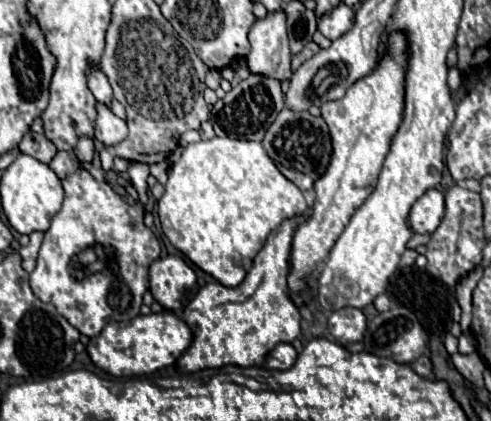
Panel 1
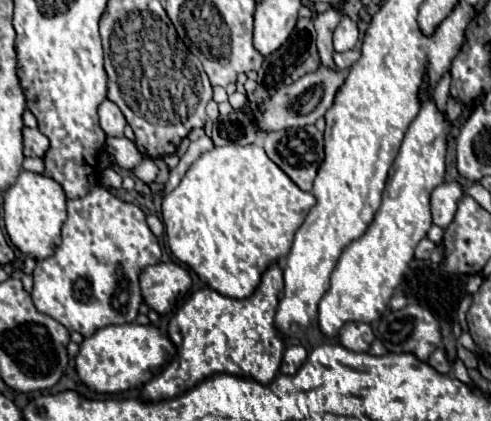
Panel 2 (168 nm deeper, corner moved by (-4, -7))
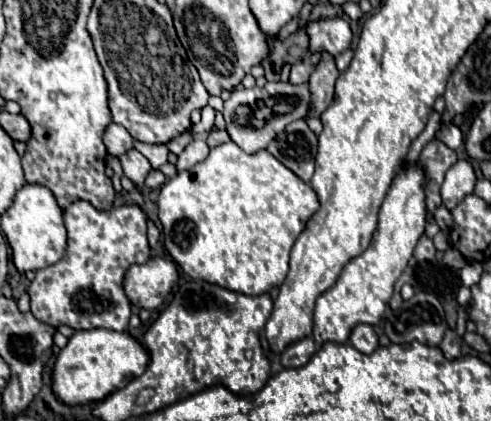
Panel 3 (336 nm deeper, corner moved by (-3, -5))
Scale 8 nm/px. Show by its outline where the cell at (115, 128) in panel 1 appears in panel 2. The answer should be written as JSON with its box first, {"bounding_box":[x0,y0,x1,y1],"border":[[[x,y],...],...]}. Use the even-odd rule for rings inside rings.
{"bounding_box":[106,138,144,170],"border":[[[106,138],[106,150],[124,170],[134,170],[144,160],[138,148],[134,148],[134,142],[130,142],[128,138]]]}

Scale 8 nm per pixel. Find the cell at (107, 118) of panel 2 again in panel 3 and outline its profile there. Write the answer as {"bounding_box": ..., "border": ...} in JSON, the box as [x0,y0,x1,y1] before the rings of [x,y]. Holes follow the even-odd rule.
{"bounding_box":[103,122,133,156],"border":[[[111,122],[111,124],[105,128],[103,140],[105,140],[107,152],[113,154],[113,156],[121,156],[125,150],[131,150],[131,148],[133,148],[133,138],[131,138],[131,134],[129,134],[121,124],[115,124],[115,122]]]}

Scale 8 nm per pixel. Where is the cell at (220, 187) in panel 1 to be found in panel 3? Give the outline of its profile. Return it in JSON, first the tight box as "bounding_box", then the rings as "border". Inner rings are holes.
{"bounding_box":[157,142,319,296],"border":[[[227,142],[211,148],[203,162],[165,182],[159,192],[157,206],[159,220],[163,224],[165,248],[185,274],[193,280],[205,280],[233,292],[257,296],[285,280],[291,246],[305,228],[309,216],[319,208],[319,200],[309,184],[297,178],[267,150],[247,154],[235,142]]]}

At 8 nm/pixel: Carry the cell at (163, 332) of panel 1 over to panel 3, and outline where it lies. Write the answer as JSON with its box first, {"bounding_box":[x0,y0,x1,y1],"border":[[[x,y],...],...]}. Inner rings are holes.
{"bounding_box":[53,328,149,404],"border":[[[107,328],[77,330],[57,356],[53,370],[53,392],[63,404],[99,402],[121,390],[133,378],[139,378],[147,366],[149,350],[145,350],[145,344],[129,332],[115,332]]]}

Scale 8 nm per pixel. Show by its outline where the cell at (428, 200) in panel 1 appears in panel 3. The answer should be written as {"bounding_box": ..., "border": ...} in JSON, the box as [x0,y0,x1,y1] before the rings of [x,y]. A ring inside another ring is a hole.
{"bounding_box":[441,160,475,210],"border":[[[459,160],[455,162],[447,174],[445,174],[445,182],[441,186],[441,198],[443,198],[443,206],[447,210],[453,210],[467,194],[473,192],[475,186],[475,172],[471,168],[471,164],[467,160]]]}

